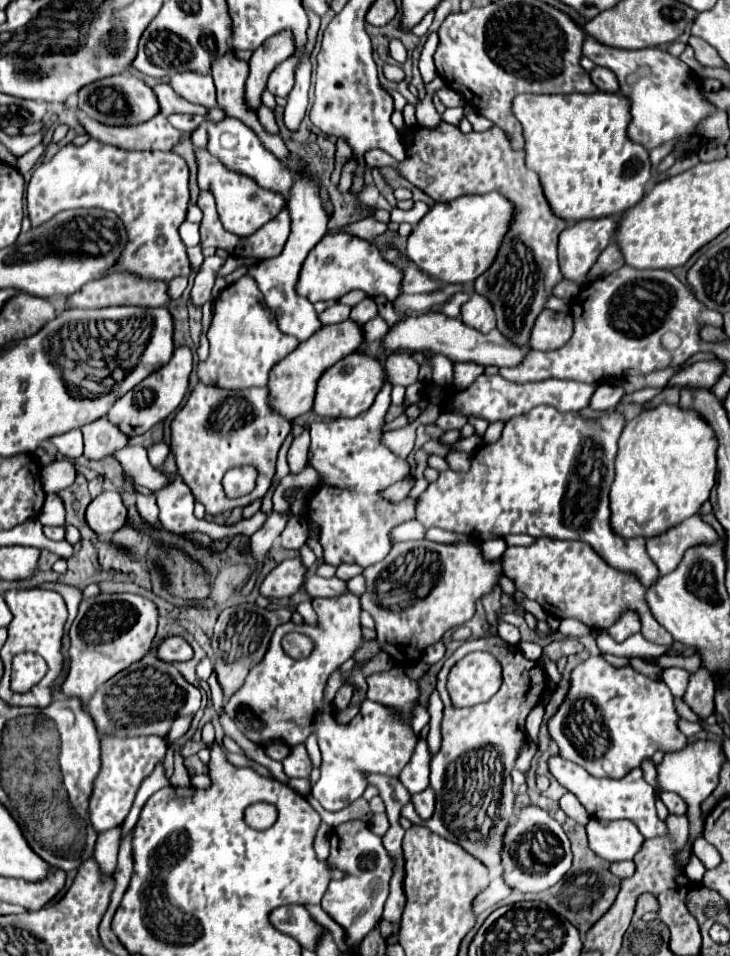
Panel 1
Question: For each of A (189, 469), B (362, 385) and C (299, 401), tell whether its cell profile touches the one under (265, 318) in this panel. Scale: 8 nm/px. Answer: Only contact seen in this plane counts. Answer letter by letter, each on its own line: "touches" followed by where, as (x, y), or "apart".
A: touches (231, 388)
B: apart
C: touches (279, 361)

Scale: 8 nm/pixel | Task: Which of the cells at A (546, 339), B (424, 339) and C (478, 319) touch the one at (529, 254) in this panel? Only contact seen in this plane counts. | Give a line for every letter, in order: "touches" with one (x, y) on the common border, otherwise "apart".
A: touches (533, 328)
B: touches (509, 340)
C: touches (490, 306)

